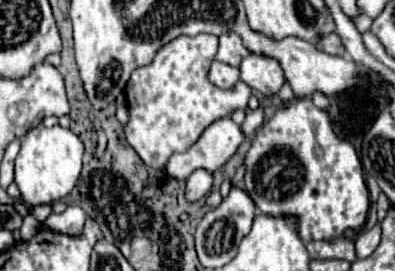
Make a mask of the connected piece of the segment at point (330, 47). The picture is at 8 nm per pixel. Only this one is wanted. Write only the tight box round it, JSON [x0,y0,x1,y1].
[317,34,345,56]

